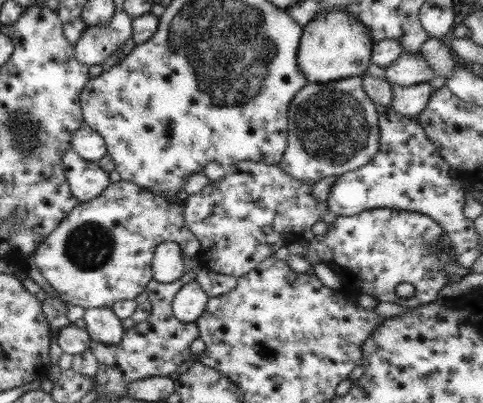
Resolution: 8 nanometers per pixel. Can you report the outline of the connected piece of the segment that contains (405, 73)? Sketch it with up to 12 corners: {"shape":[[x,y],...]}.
{"shape":[[403,51],[384,68],[390,85],[435,78],[420,52]]}

